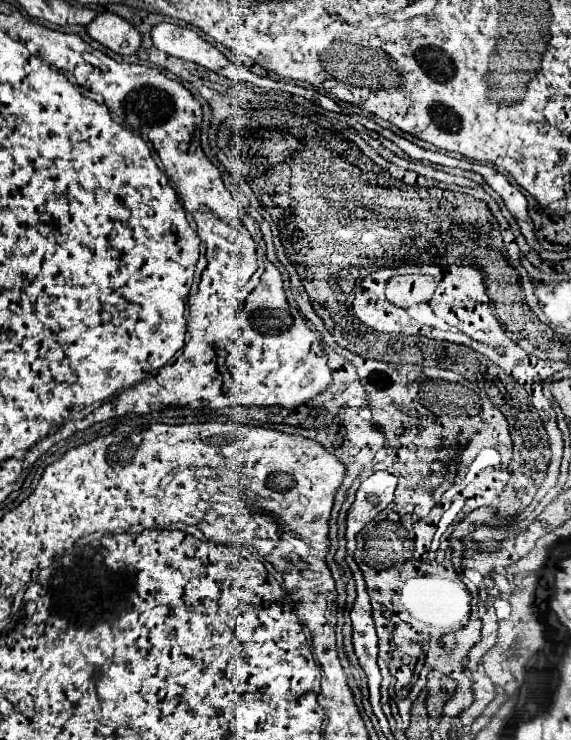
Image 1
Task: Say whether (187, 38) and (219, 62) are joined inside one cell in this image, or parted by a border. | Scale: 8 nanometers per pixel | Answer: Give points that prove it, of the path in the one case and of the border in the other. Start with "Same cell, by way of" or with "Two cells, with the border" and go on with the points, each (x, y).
Same cell, by way of (199, 55)

